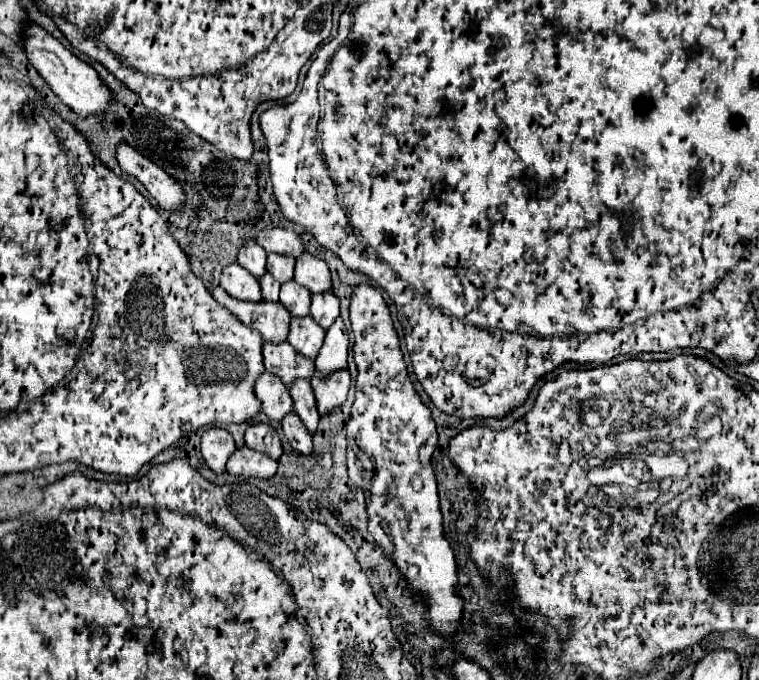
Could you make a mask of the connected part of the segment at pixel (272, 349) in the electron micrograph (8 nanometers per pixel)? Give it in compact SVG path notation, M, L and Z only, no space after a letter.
M287 341L281 343L263 343L263 363L265 369L279 377L285 385L291 385L295 379L311 379L311 371L315 371L313 359L299 355Z

